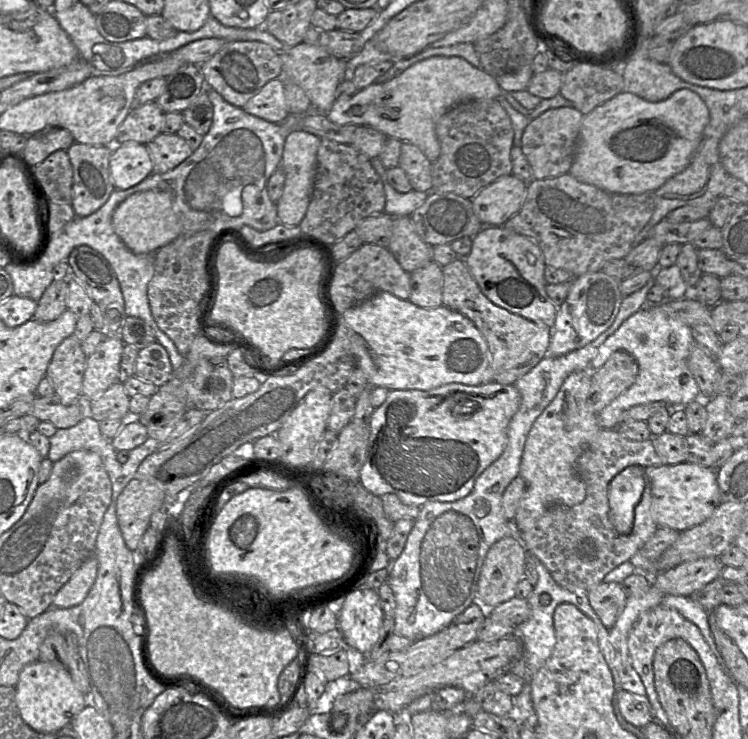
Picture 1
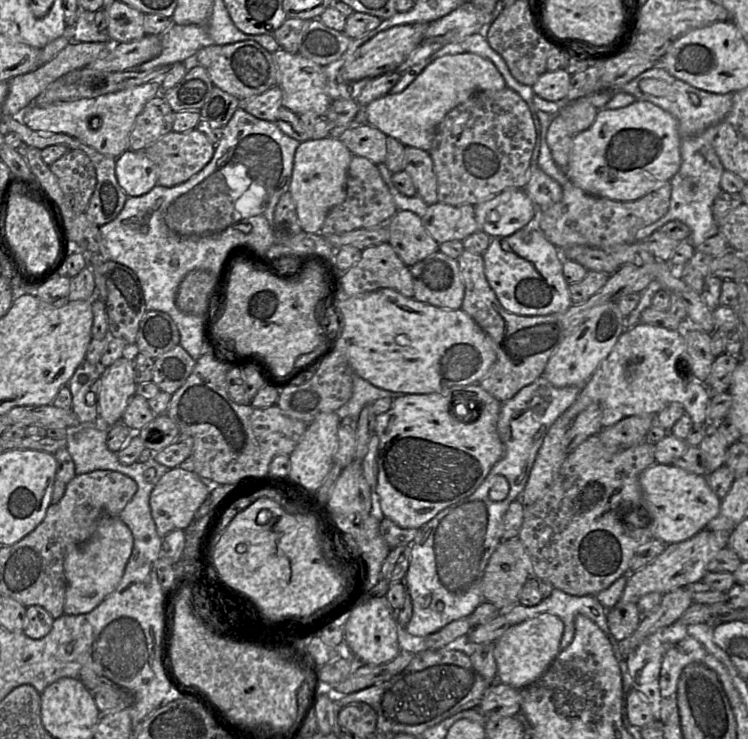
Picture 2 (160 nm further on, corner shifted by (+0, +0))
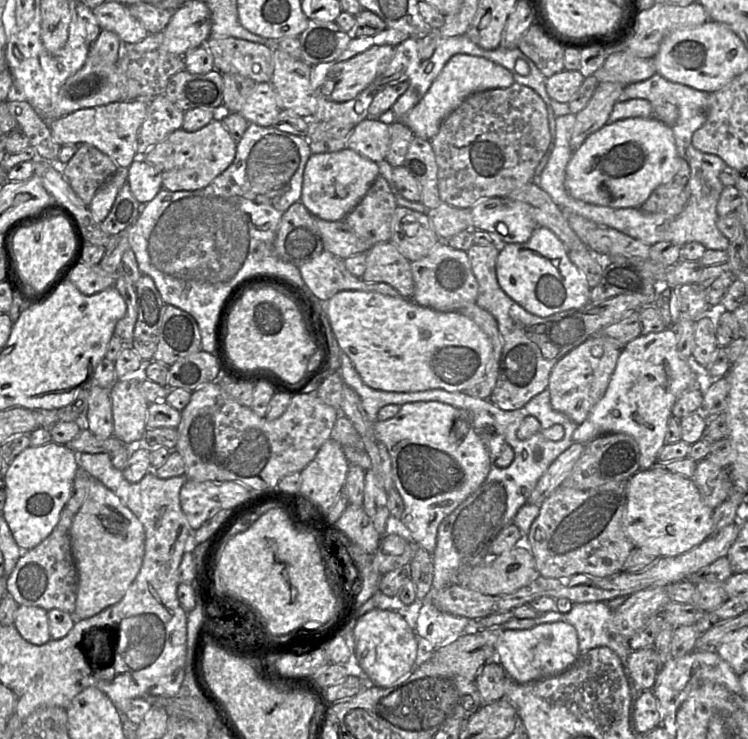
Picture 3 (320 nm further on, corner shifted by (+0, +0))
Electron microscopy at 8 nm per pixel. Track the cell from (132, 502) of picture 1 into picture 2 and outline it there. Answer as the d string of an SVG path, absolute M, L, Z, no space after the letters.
M170 468L156 483L149 497L149 506L158 535L163 538L173 530L185 530L194 520L195 514L210 493L208 482L194 471Z

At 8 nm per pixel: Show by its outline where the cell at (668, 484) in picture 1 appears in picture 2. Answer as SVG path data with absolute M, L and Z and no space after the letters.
M655 462L639 475L639 485L642 511L650 521L653 538L666 545L693 537L720 514L721 499L713 492L704 475Z

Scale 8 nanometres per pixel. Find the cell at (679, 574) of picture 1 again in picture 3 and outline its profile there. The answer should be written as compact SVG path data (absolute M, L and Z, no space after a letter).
M654 648L630 651L628 671L637 689L652 690L661 668L661 658Z

